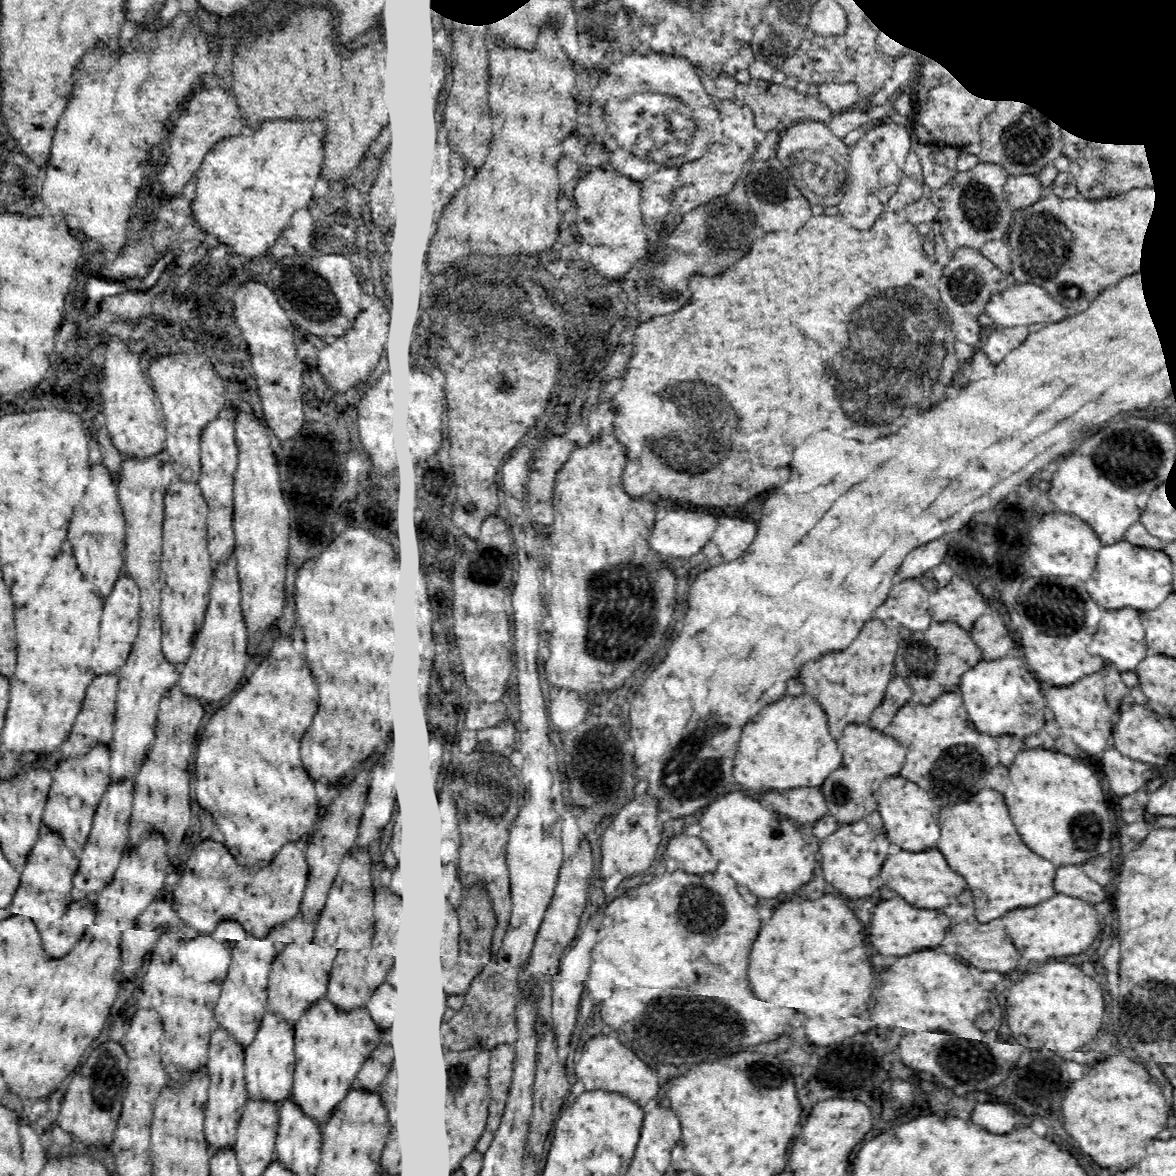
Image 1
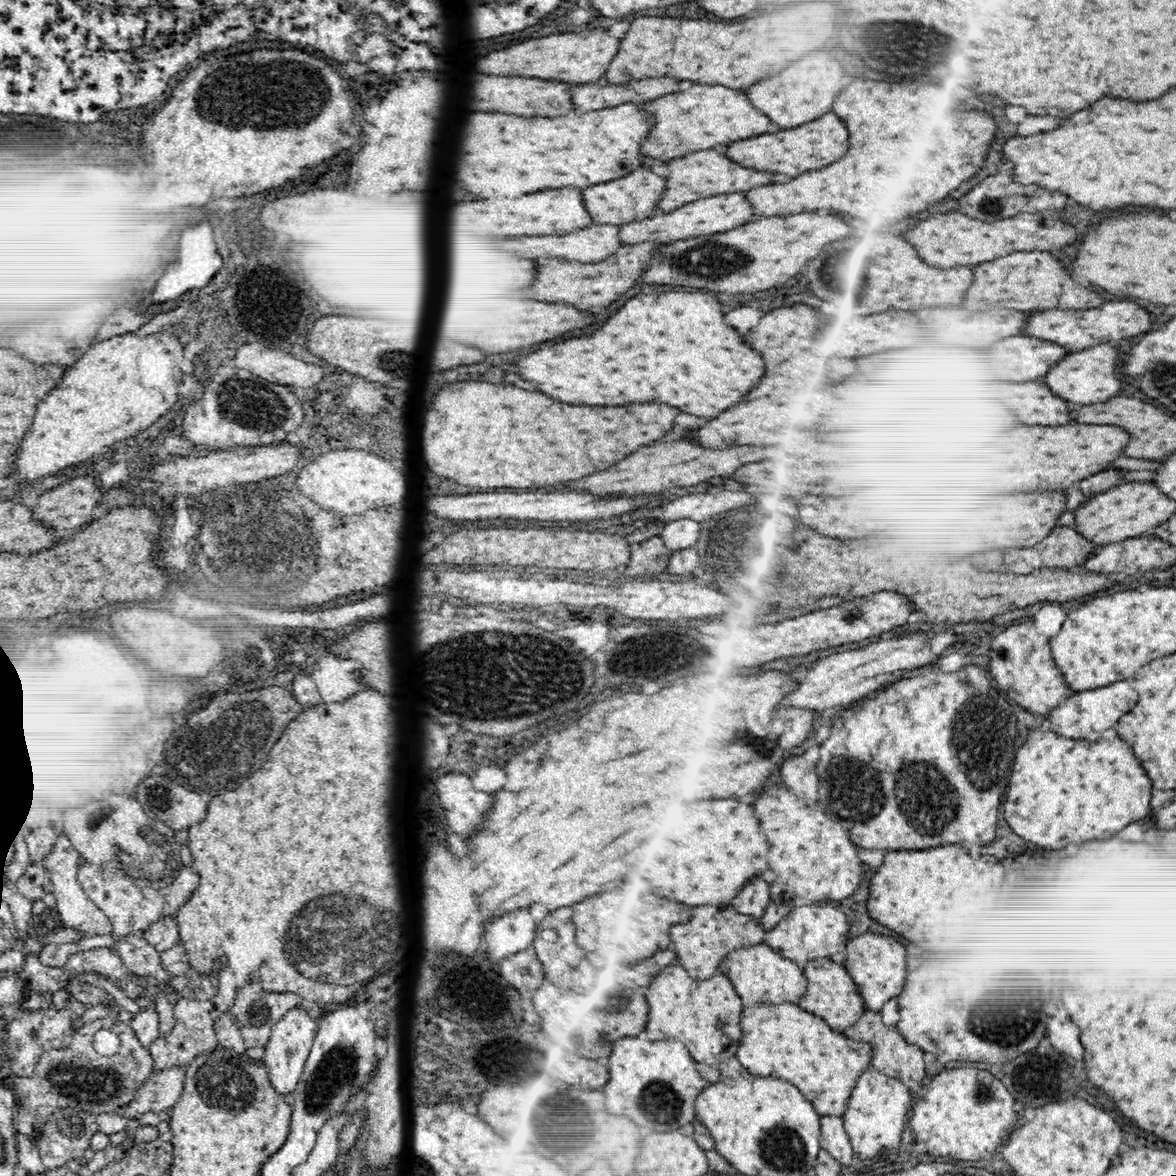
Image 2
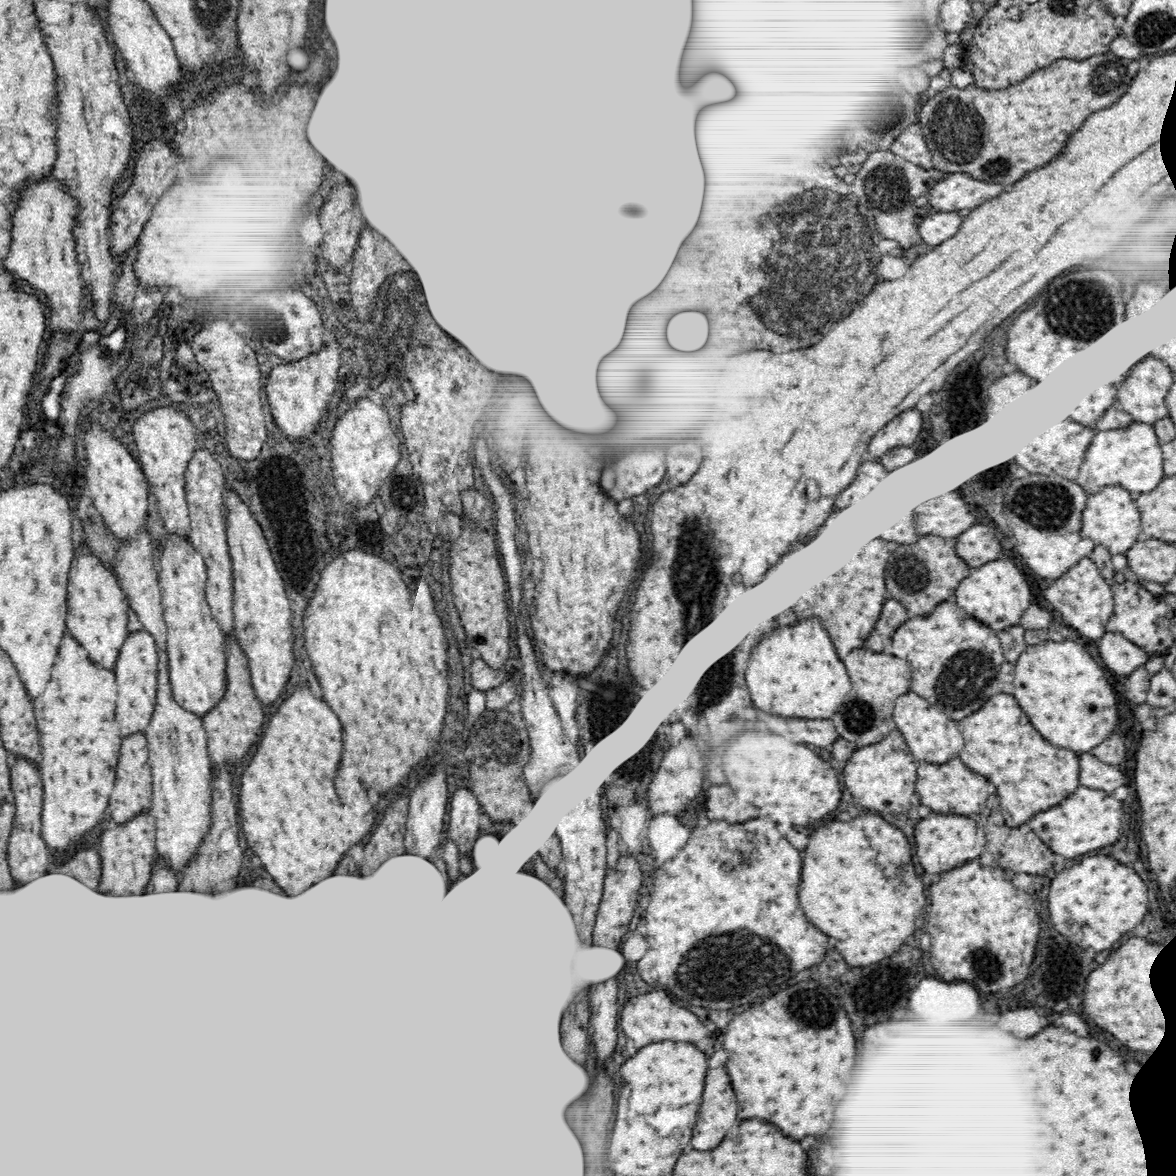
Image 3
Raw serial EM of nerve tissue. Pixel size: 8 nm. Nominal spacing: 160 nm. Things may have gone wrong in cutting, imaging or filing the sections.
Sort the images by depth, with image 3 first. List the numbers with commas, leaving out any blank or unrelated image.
3, 1, 2

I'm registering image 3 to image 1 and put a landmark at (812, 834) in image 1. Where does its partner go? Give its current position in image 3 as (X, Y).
(841, 765)

